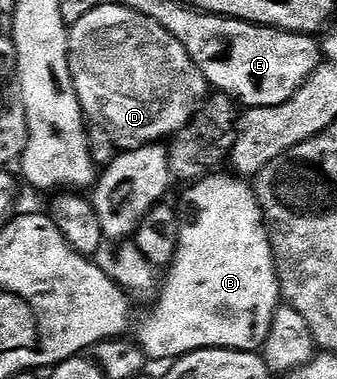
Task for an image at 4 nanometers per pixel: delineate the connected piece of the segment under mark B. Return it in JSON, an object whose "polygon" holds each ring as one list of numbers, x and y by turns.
{"polygon":[[214,172,206,176,206,178,201,178,198,182,186,185,184,187,185,195,181,198,181,206,179,205,179,217,181,219,181,227,179,228,179,240,177,241,177,251,173,257,173,261,169,263,167,269,163,274,163,281,159,286,159,293,156,295,155,303,157,302,157,307,154,308,153,314,149,314,141,322,141,327,138,328,137,334,135,333,135,341,141,345,141,350,145,353,146,359,153,360,153,358,169,358,168,360,176,360,182,358,184,354,190,354,192,350,248,350,250,352,257,352,264,347,267,336,271,332,271,320,275,316,279,303,282,301,281,296,281,285,277,283,277,269,273,263,273,249,269,243,269,232,265,228,265,215,261,213,261,205,257,203,257,192,252,185,249,186,244,177,238,176,236,173,228,172,229,174,221,174,222,172]]}

